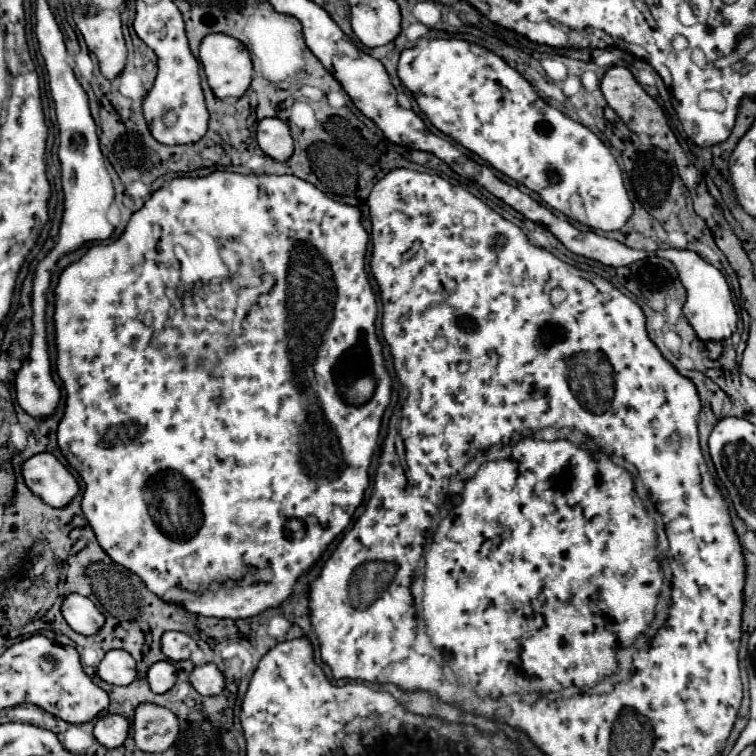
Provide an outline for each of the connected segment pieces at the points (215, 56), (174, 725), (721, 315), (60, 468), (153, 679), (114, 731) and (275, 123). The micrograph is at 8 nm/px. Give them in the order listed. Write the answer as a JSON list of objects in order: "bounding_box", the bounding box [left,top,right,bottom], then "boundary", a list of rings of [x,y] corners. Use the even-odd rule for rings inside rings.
[{"bounding_box":[200,33,254,99],"boundary":[[[210,33],[202,39],[200,43],[200,63],[204,67],[206,79],[214,91],[216,97],[226,99],[226,97],[240,97],[244,95],[244,91],[248,89],[254,69],[252,69],[252,61],[250,61],[250,53],[248,49],[242,45],[242,41],[224,35],[224,33]]]},{"bounding_box":[134,703,178,753],"boundary":[[[142,703],[134,713],[134,743],[140,751],[162,753],[178,735],[178,717],[160,705]]]},{"bounding_box":[662,249,738,341],"boundary":[[[664,249],[662,257],[674,263],[674,267],[678,269],[680,281],[686,287],[688,297],[686,297],[686,305],[684,305],[684,315],[686,315],[690,327],[694,329],[696,337],[700,341],[730,339],[732,333],[736,331],[738,315],[736,315],[734,303],[732,303],[732,297],[730,297],[730,289],[728,289],[728,283],[726,283],[724,275],[714,265],[700,259],[694,251]]]},{"bounding_box":[22,453,78,507],"boundary":[[[38,453],[22,463],[22,477],[28,489],[52,507],[64,507],[78,493],[74,475],[52,455]]]},{"bounding_box":[148,661,176,693],"boundary":[[[158,661],[148,669],[148,683],[154,693],[166,693],[176,681],[176,669],[170,661]]]},{"bounding_box":[94,715,128,749],"boundary":[[[106,715],[100,717],[94,725],[94,737],[100,745],[112,749],[120,747],[128,737],[128,721],[122,715]]]},{"bounding_box":[256,117,294,161],"boundary":[[[266,117],[258,123],[256,139],[260,149],[276,161],[286,161],[292,155],[294,143],[290,137],[290,129],[284,121],[276,117]]]}]

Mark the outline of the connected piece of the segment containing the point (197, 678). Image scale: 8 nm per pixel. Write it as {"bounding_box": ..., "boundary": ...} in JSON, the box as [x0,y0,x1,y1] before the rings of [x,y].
{"bounding_box":[190,663,224,695],"boundary":[[[206,663],[194,667],[194,671],[190,673],[190,683],[200,695],[218,695],[224,689],[224,675],[216,665]]]}

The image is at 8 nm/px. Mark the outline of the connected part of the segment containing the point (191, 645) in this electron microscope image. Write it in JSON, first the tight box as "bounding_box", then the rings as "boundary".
{"bounding_box":[160,631,196,661],"boundary":[[[166,631],[160,641],[162,653],[166,657],[172,657],[172,661],[182,661],[188,659],[190,653],[196,649],[196,643],[190,635],[180,633],[180,631]]]}

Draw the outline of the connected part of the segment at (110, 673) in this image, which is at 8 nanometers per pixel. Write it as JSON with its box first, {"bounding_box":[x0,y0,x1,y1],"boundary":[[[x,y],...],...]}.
{"bounding_box":[98,651,136,685],"boundary":[[[108,651],[98,667],[98,675],[110,685],[128,685],[136,679],[136,663],[126,651]]]}

